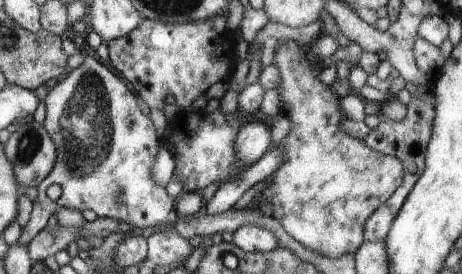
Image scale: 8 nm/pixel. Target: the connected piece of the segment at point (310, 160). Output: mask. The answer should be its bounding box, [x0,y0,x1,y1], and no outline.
[256,37,406,257]

